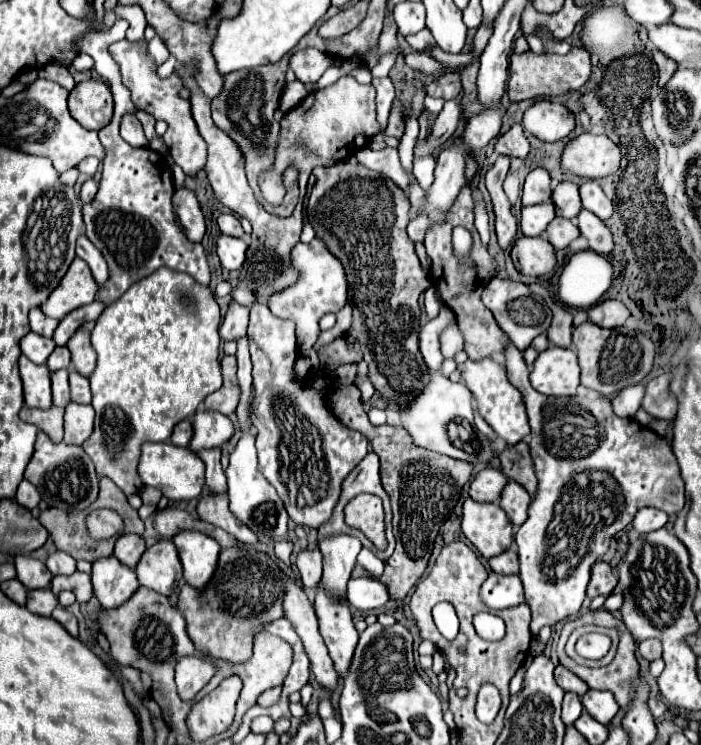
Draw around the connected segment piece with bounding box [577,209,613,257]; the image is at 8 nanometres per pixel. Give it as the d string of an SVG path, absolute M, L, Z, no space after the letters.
M581 209L579 217L577 217L577 225L581 229L581 235L587 237L589 241L589 247L599 253L599 255L611 255L613 251L613 237L611 237L611 231L609 227L597 217L593 215L591 211L587 209Z

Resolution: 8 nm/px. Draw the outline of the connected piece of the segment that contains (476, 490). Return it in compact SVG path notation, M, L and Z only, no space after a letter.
M487 467L475 475L469 487L469 495L473 501L479 503L497 503L505 485L507 485L507 477L501 471Z

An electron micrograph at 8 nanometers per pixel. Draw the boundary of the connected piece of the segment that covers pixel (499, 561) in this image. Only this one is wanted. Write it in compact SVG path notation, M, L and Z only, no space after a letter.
M503 551L501 555L489 559L489 567L501 575L519 575L519 557L515 551Z

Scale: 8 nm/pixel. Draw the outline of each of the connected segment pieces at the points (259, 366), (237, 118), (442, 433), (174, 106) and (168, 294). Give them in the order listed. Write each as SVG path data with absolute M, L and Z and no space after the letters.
M255 303L251 307L249 321L249 343L251 343L251 361L253 361L253 401L251 401L251 423L257 427L257 453L259 453L259 471L263 477L277 489L279 497L285 503L289 517L307 529L319 529L331 519L333 507L337 505L341 483L351 473L351 469L367 455L367 439L335 419L325 403L321 391L309 389L293 371L299 357L295 343L295 323L291 319L275 317L265 303Z
M291 53L283 55L281 61L273 63L273 65L263 65L263 67L253 67L247 71L233 71L231 75L223 77L223 89L221 95L217 95L211 101L211 111L213 111L213 121L219 129L227 131L227 135L241 147L243 155L245 155L245 169L247 169L247 179L251 189L255 191L257 201L265 207L265 211L279 215L279 217L289 217L297 205L297 195L299 195L299 187L297 187L297 179L299 173L293 173L291 167L285 171L285 201L281 207L273 207L269 205L263 197L261 191L257 187L257 175L267 169L273 159L275 159L275 149L277 149L277 121L275 121L275 111L277 111L277 101L285 89L285 73L287 73L287 65L289 65L289 57Z
M433 373L427 387L423 387L423 391L419 391L419 395L415 399L411 399L411 403L407 403L405 407L399 407L397 411L399 411L399 417L401 417L401 427L411 435L413 443L419 445L419 447L449 455L453 459L469 461L473 465L475 463L487 463L495 455L487 437L479 437L479 451L473 453L473 455L451 445L451 441L447 437L447 423L451 419L453 421L467 419L473 425L473 407L471 407L471 401L469 401L469 389L463 383L453 383L449 377L445 377L441 373Z
M127 39L117 41L117 43L109 45L109 53L117 61L121 75L123 75L123 83L125 83L125 87L129 87L131 99L137 105L137 109L147 111L155 119L163 119L169 125L163 141L165 141L169 153L173 155L175 163L185 171L185 175L195 175L197 171L201 171L207 161L205 159L207 145L205 145L203 137L199 135L195 121L191 117L191 103L179 97L179 91L183 89L183 79L179 79L179 75L175 75L175 73L167 79L157 75L157 67L151 63L151 59L147 59L147 41L145 39L143 39L143 43L131 43Z
M167 267L147 275L145 279L133 283L115 303L111 303L109 307L105 307L105 311L99 315L97 319L97 325L91 333L91 343L93 343L93 349L97 351L97 367L95 371L91 373L91 393L93 393L93 409L95 409L95 431L93 435L83 443L83 451L91 457L91 461L95 463L95 471L99 477L109 477L125 495L133 495L133 493L139 493L143 489L143 483L139 479L139 473L137 473L137 463L139 463L139 455L141 455L141 445L147 443L147 441L155 441L155 443L161 443L161 441L167 441L171 437L171 431L173 427L191 417L199 403L203 403L203 399L217 391L221 387L221 365L219 365L219 323L221 323L221 317L219 317L219 305L211 293L209 287L203 287L199 285L191 275L187 273L179 273L179 271L171 271Z

